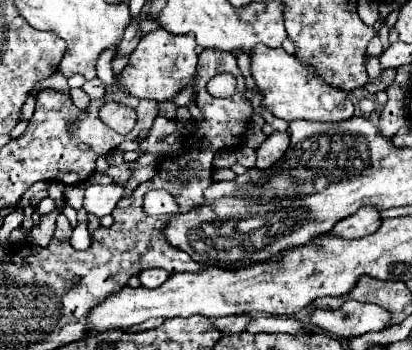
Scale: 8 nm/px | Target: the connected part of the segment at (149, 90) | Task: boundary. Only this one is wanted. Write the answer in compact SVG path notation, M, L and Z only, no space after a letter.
M165 29L151 31L141 37L139 45L129 55L129 63L121 71L119 83L125 87L129 95L139 99L153 99L153 101L175 99L197 71L195 47L197 43L193 35L175 35Z

